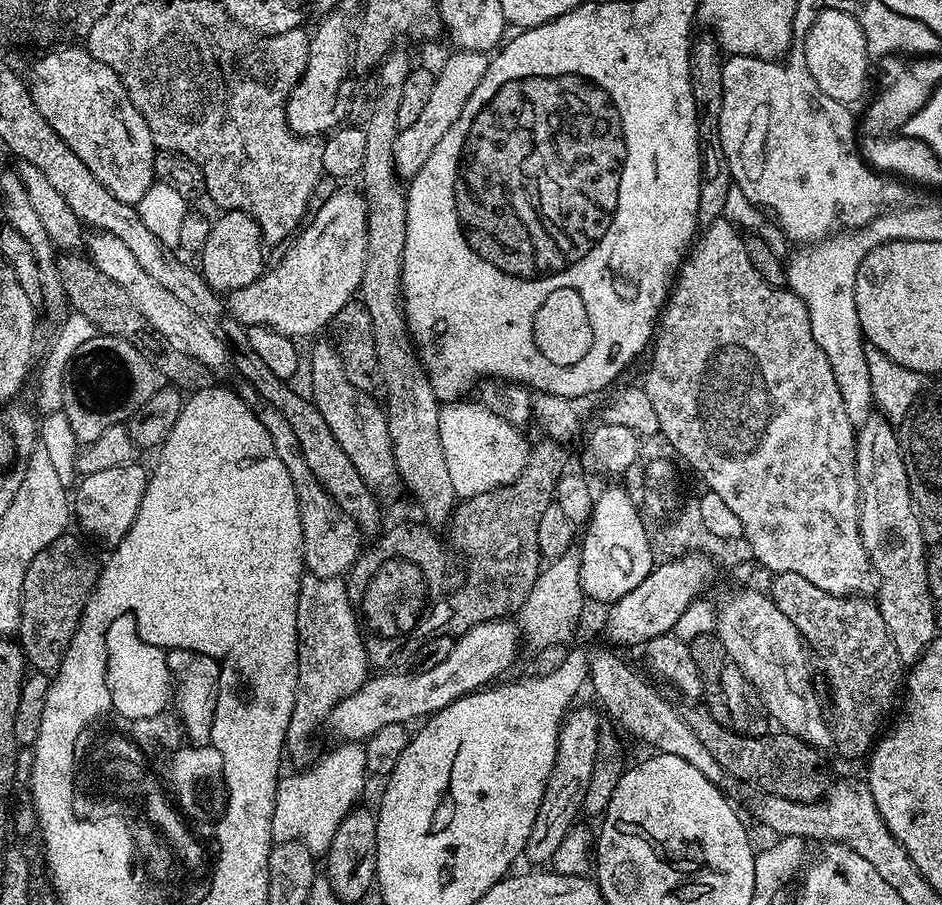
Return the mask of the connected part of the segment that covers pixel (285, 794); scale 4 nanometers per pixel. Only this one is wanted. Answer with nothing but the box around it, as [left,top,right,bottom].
[272,742,369,858]

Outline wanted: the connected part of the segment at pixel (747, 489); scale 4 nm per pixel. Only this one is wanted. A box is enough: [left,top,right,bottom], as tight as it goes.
[642,218,874,596]

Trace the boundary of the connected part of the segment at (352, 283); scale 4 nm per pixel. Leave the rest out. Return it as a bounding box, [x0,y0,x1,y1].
[227,191,368,338]

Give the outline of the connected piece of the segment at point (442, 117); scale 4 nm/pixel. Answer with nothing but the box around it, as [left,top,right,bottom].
[394,50,489,178]

